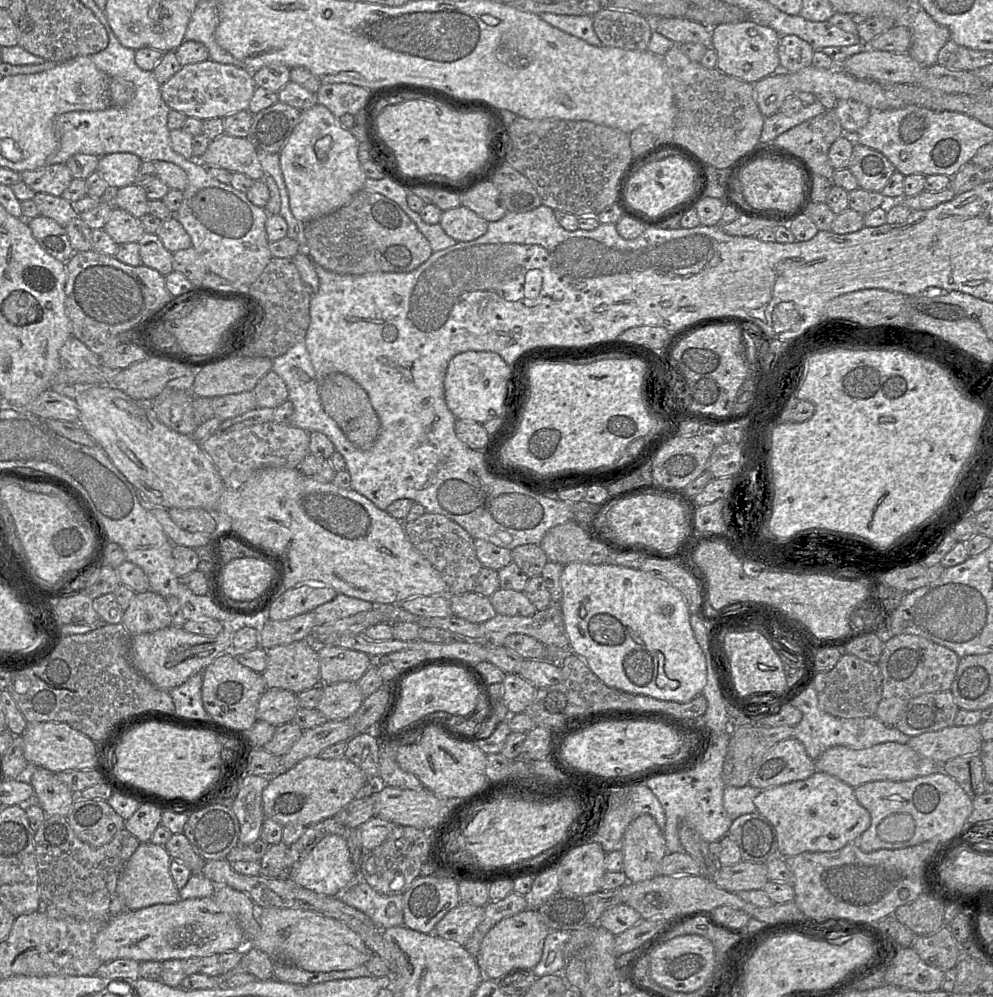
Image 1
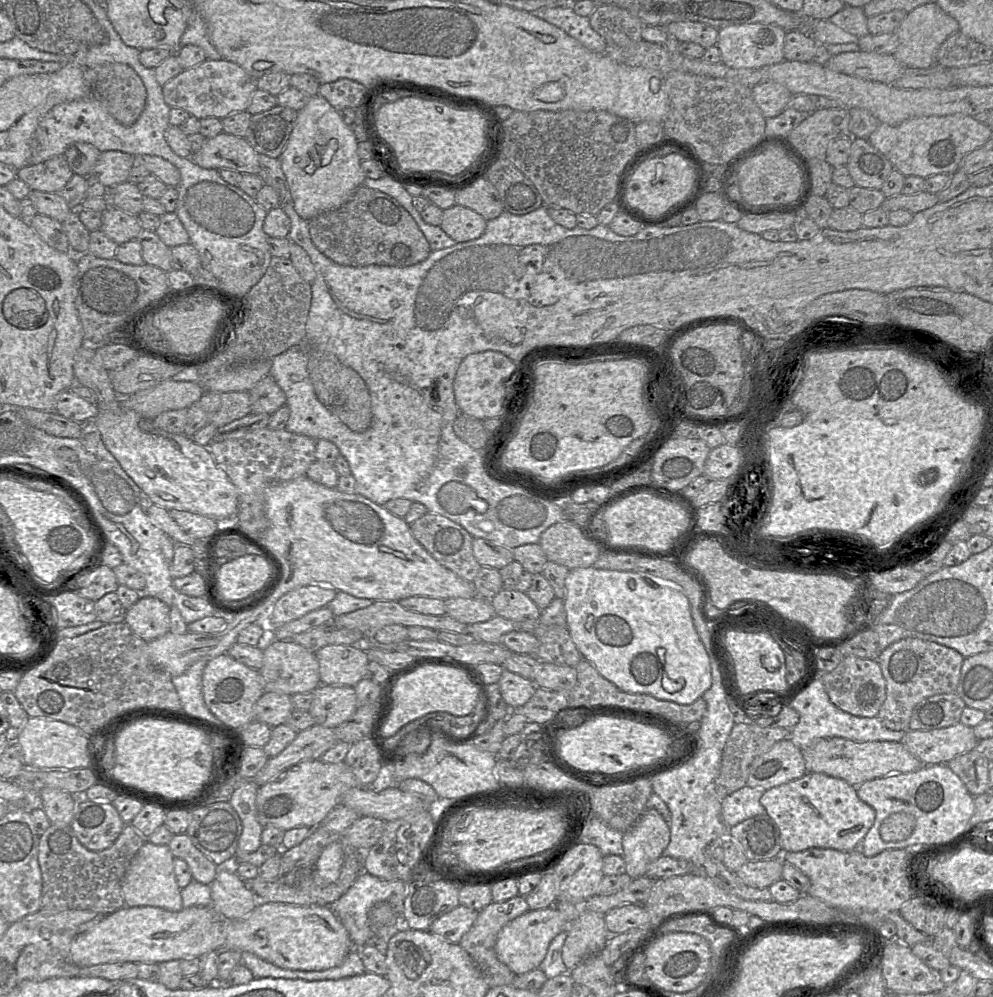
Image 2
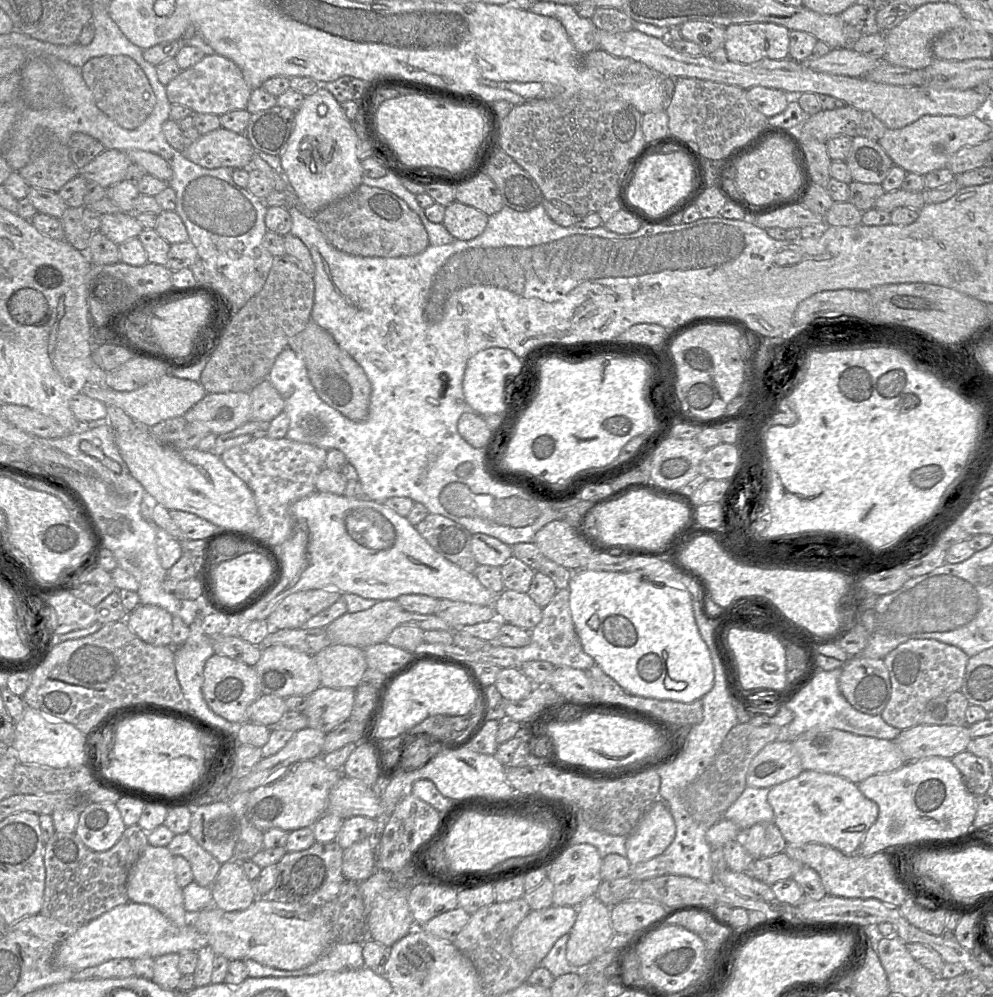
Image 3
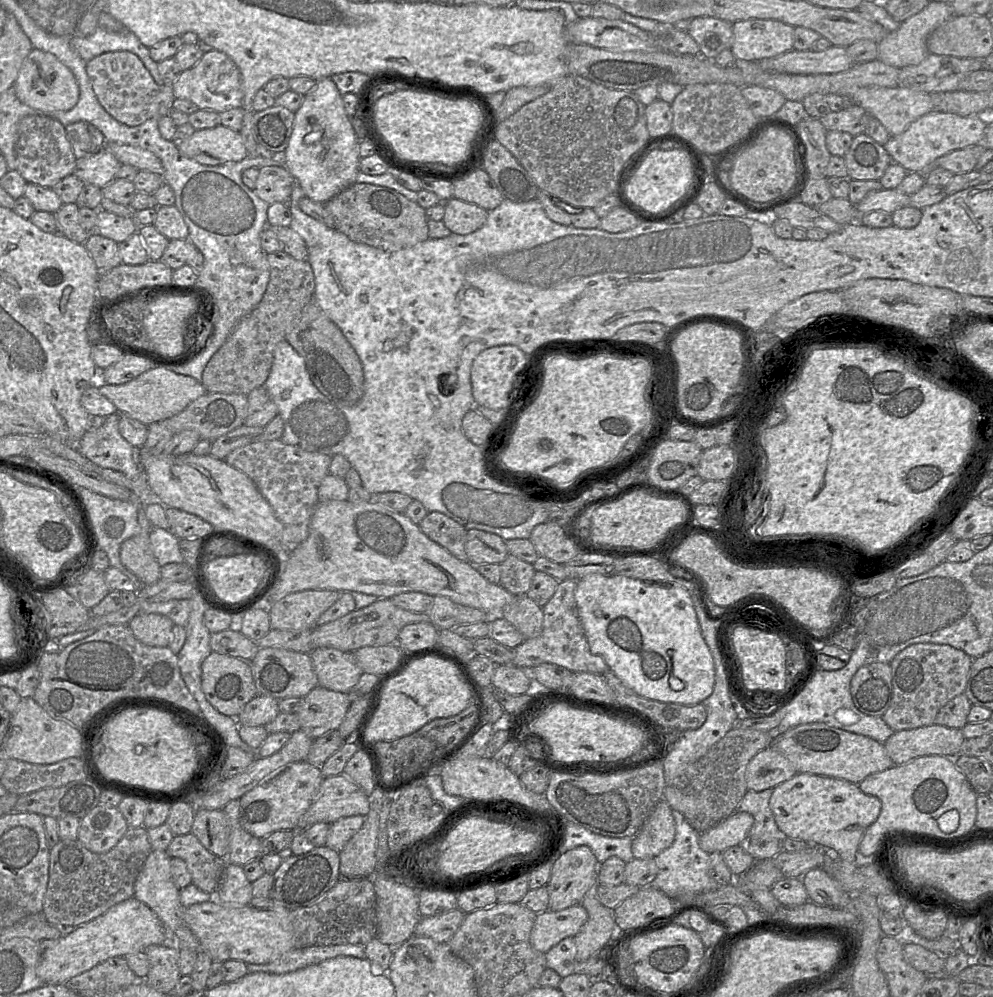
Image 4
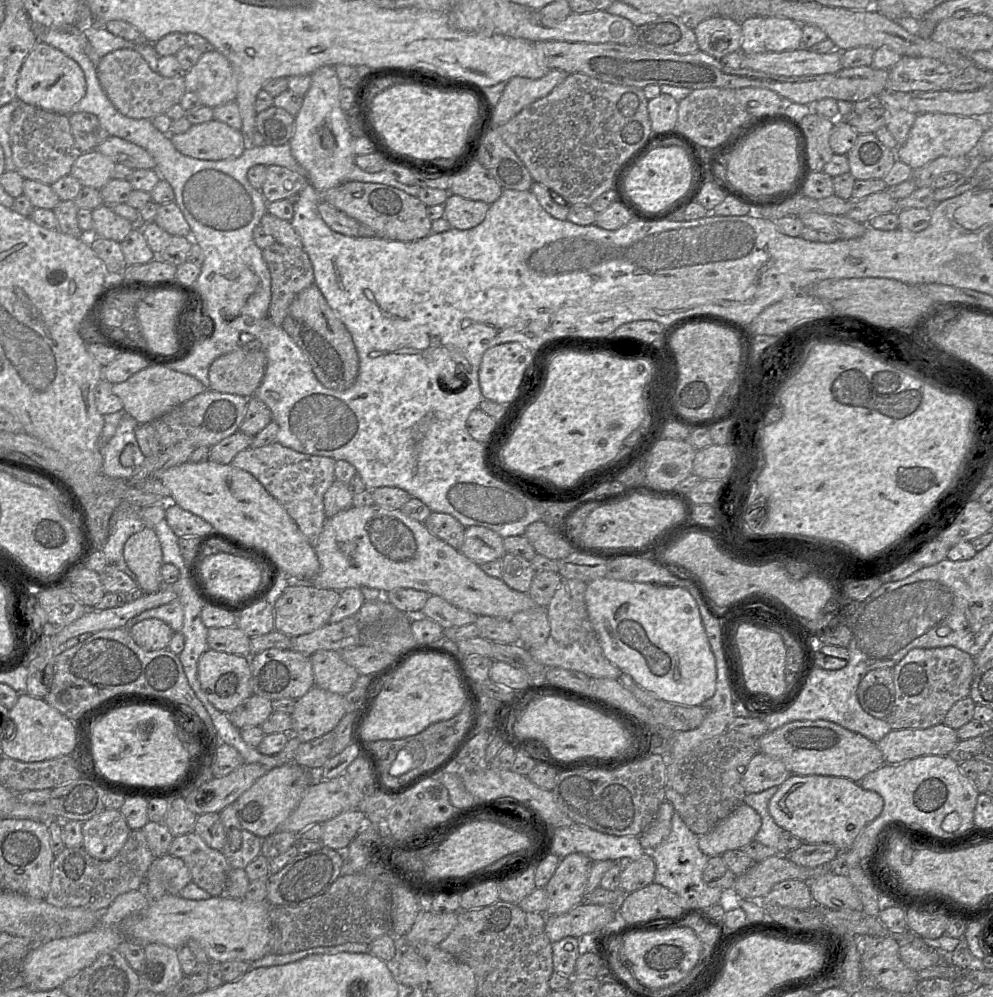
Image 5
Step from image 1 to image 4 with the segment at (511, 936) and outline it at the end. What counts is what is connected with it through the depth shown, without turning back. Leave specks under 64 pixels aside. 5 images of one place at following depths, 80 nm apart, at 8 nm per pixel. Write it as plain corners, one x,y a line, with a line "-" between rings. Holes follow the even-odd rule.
582,904
559,911
537,913
530,933
530,944
537,951
547,953
564,938
574,937
587,918
587,911

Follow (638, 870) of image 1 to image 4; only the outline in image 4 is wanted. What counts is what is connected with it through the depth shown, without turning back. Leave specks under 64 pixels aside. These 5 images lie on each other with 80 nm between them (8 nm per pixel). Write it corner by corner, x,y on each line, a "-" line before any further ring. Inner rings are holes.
660,800
632,840
632,853
636,859
655,858
672,845
676,828
672,808

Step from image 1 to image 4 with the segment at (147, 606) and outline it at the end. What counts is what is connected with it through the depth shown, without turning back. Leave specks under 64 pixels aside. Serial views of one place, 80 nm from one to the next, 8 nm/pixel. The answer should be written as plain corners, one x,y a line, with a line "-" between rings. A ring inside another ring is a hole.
138,613
128,623
133,635
143,644
166,647
172,639
172,620
158,613

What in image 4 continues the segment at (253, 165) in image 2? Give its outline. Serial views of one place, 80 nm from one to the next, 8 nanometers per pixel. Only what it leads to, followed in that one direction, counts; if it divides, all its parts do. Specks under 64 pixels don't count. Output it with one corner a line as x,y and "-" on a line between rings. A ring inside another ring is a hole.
222,124
196,130
189,138
175,143
184,156
209,166
239,162
248,155
241,134

